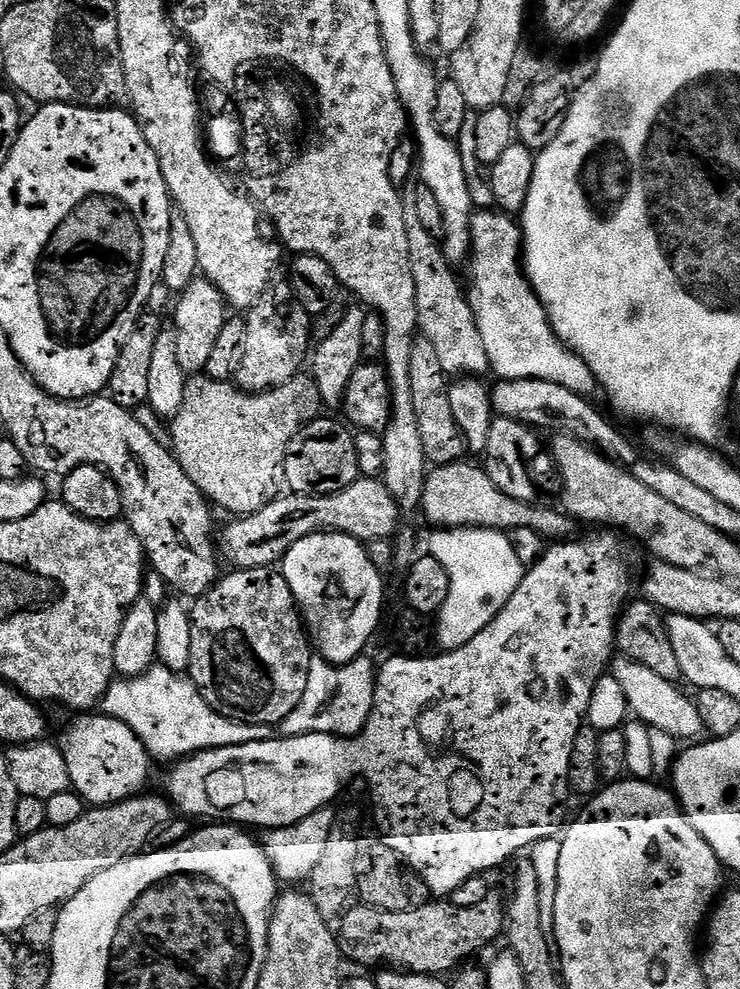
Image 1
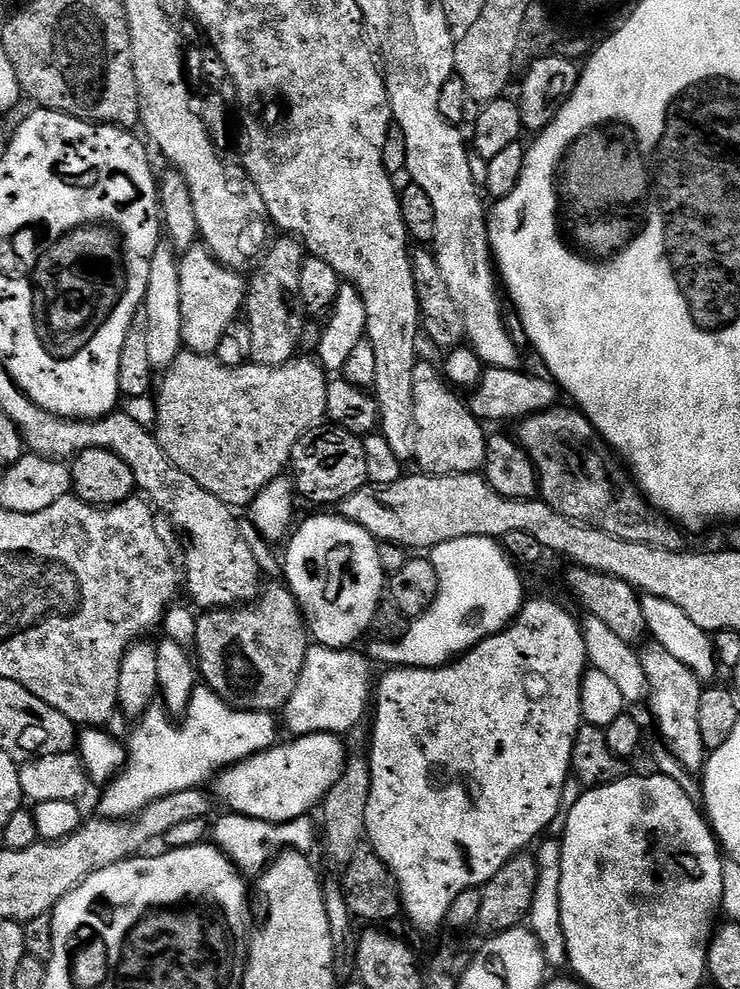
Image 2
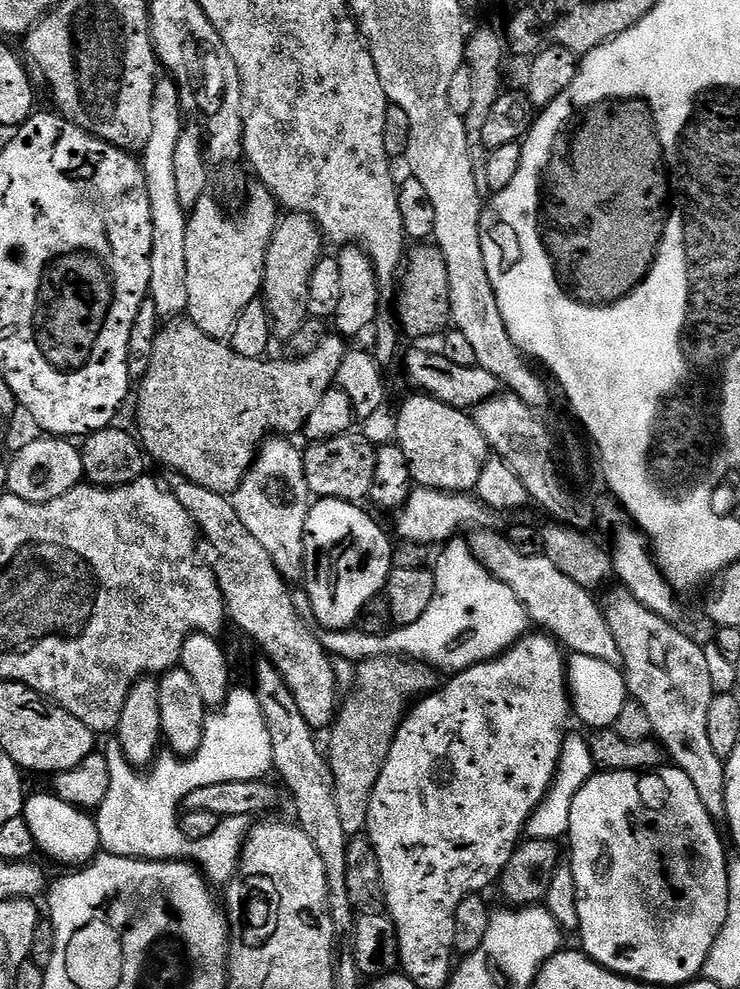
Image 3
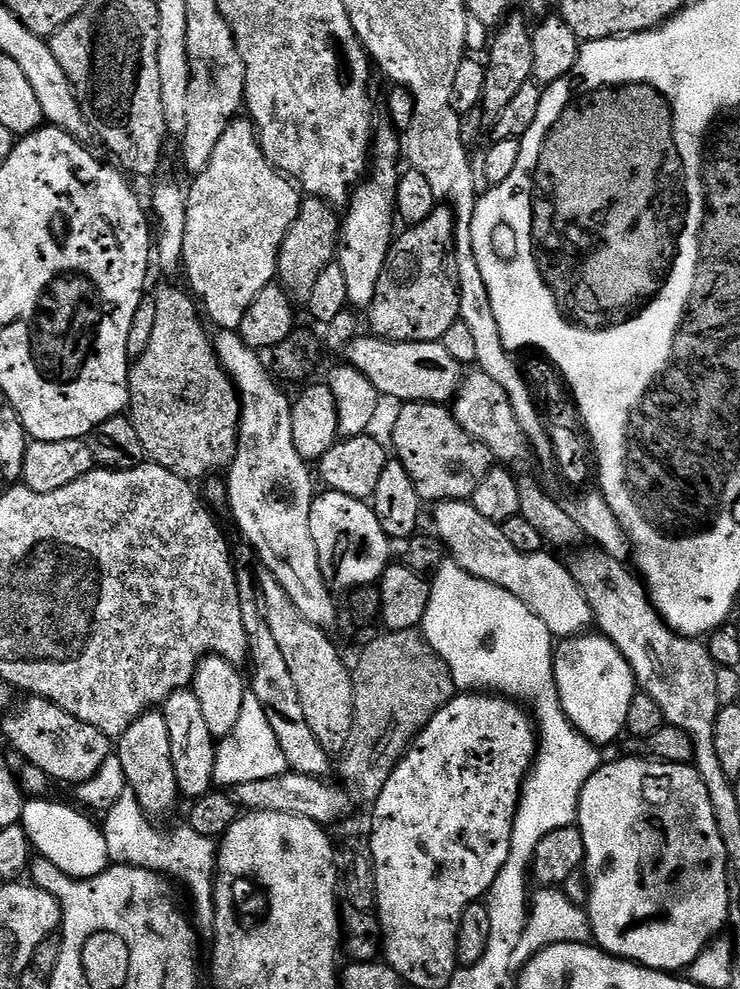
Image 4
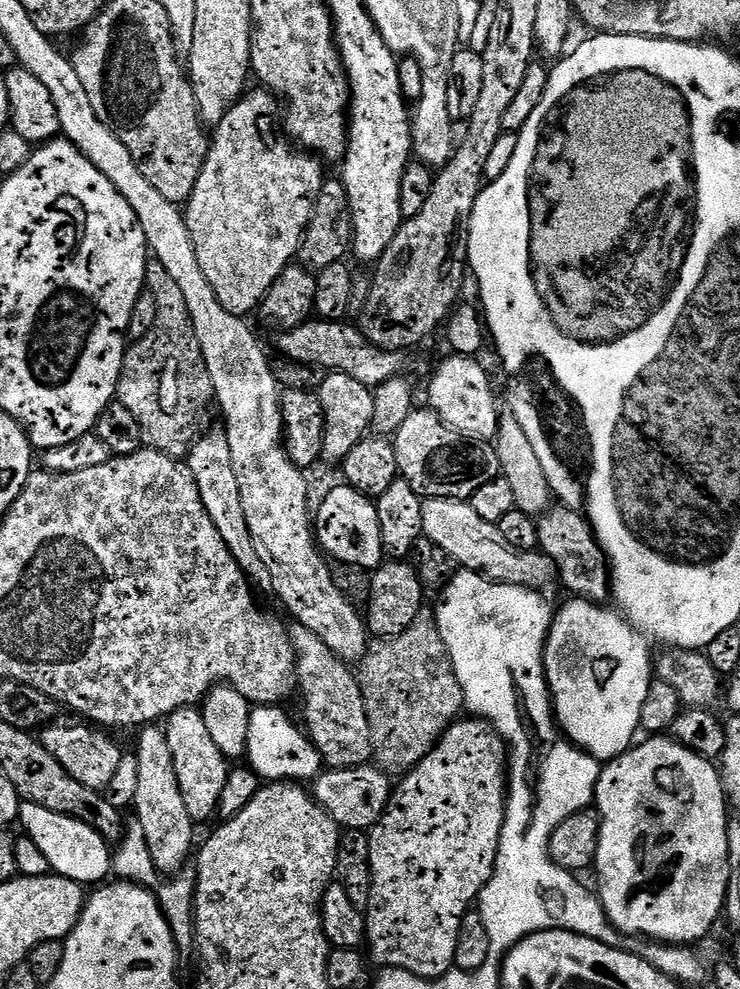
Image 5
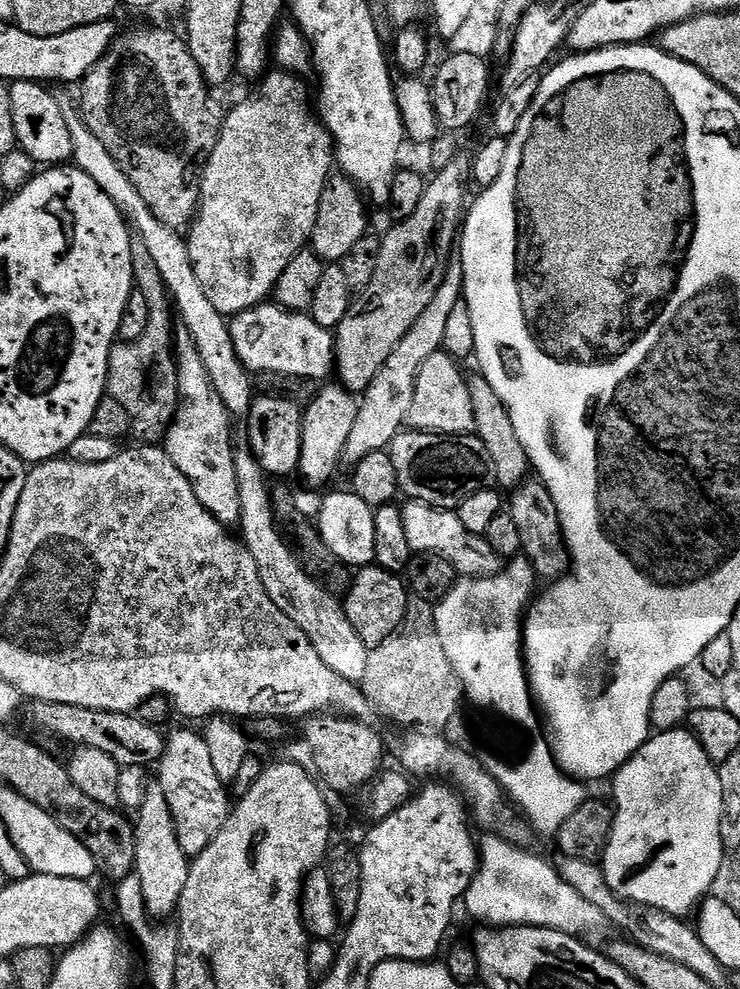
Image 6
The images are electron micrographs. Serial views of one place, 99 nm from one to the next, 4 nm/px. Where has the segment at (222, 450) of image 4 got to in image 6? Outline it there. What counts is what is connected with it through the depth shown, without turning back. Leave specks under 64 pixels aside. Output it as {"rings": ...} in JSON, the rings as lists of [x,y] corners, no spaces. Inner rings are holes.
{"rings":[[[137,243],[134,248],[136,261],[136,278],[134,281],[137,291],[145,295],[149,303],[150,322],[146,330],[136,340],[126,340],[112,345],[110,362],[108,363],[108,387],[107,395],[113,396],[130,414],[135,431],[144,436],[163,437],[176,417],[176,410],[180,406],[180,375],[177,372],[176,354],[174,351],[174,335],[172,336],[172,316],[174,320],[174,308],[171,295],[161,278],[160,270],[155,266],[155,260],[150,256],[149,250],[143,243]]]}

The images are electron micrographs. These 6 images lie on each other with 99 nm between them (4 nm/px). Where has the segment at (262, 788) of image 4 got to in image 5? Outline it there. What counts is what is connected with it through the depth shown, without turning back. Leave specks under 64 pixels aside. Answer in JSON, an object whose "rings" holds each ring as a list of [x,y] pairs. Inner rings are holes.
{"rings":[[[375,763],[359,764],[356,768],[328,768],[311,781],[310,791],[316,803],[344,830],[370,830],[383,817],[392,797],[394,780]]]}

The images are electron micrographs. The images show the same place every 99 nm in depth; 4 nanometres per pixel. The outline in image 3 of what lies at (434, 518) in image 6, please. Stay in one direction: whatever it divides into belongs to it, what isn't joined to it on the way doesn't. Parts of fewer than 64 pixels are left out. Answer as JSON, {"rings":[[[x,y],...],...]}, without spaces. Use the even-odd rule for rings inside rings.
{"rings":[[[478,528],[469,531],[466,536],[466,543],[476,561],[491,576],[498,578],[498,582],[510,586],[510,590],[514,590],[516,597],[524,603],[528,610],[529,621],[533,625],[541,624],[544,627],[541,629],[555,637],[569,653],[598,658],[602,662],[619,665],[621,658],[618,642],[614,640],[614,634],[610,634],[610,626],[604,617],[603,607],[599,603],[596,605],[595,599],[597,597],[593,593],[587,592],[582,586],[578,586],[578,582],[570,582],[570,578],[566,578],[566,574],[562,574],[562,570],[558,570],[558,566],[554,566],[554,562],[550,562],[550,558],[546,558],[542,554],[538,556],[521,554],[519,550],[514,550],[514,546],[508,541],[507,535],[503,531],[496,531],[492,528]]]}

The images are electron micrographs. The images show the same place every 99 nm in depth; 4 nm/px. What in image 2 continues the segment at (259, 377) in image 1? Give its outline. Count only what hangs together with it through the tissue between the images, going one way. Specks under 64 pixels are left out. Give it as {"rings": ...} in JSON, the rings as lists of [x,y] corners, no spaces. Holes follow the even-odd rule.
{"rings":[[[284,234],[272,244],[260,269],[253,274],[246,288],[246,323],[252,339],[251,359],[257,364],[278,366],[297,355],[300,335],[306,323],[304,303],[300,300],[298,274],[306,259],[306,249],[299,239]]]}

